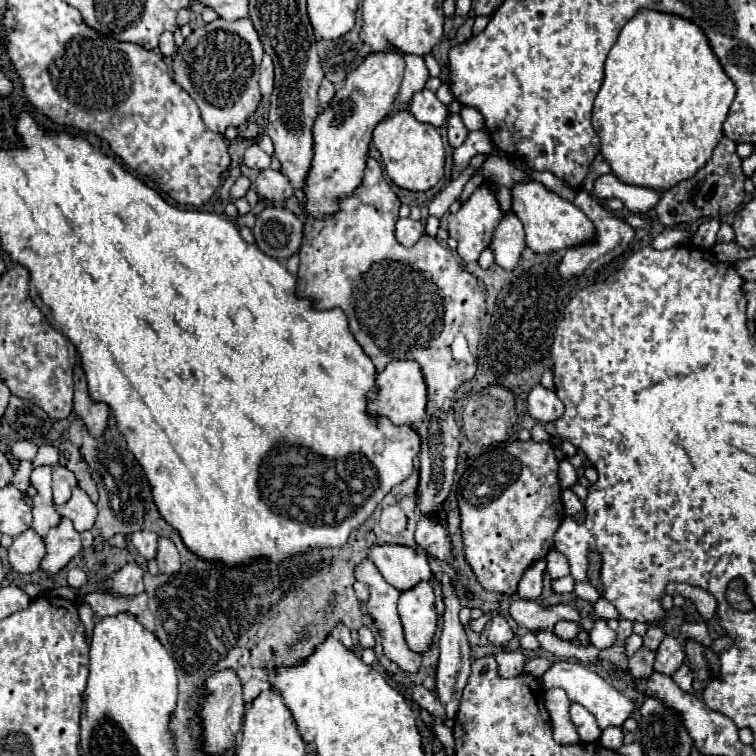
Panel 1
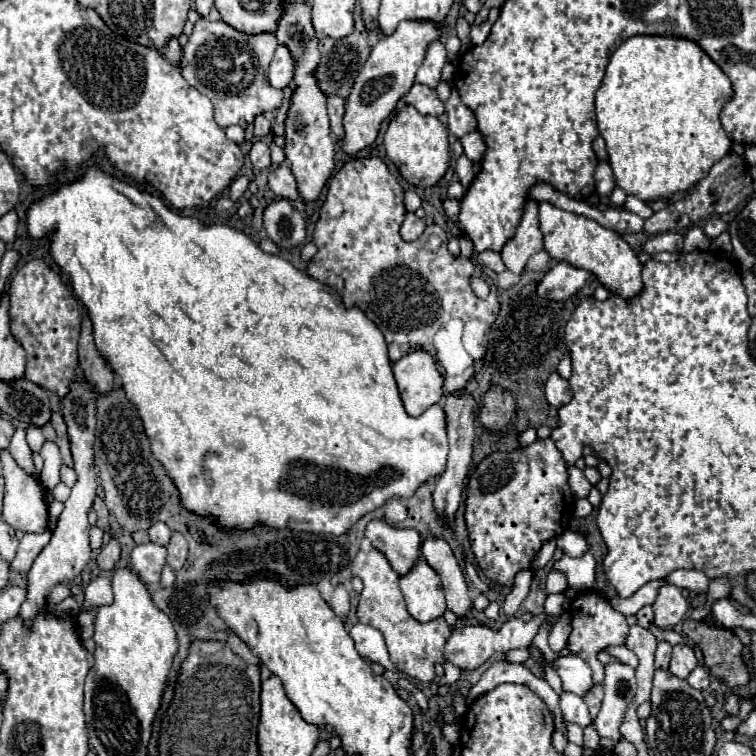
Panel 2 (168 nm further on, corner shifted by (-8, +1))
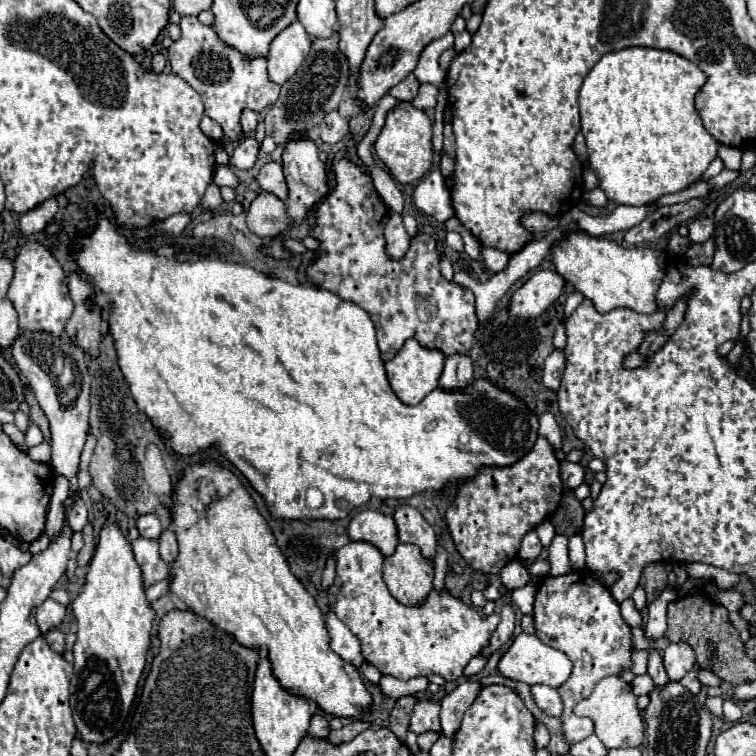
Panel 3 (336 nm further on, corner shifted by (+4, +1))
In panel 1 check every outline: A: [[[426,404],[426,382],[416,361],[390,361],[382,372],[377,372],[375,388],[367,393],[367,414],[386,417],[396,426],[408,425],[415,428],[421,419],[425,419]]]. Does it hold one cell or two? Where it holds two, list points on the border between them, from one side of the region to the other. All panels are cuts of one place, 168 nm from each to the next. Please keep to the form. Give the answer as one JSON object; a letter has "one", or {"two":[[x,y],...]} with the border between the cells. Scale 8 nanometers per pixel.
{"A":"one"}

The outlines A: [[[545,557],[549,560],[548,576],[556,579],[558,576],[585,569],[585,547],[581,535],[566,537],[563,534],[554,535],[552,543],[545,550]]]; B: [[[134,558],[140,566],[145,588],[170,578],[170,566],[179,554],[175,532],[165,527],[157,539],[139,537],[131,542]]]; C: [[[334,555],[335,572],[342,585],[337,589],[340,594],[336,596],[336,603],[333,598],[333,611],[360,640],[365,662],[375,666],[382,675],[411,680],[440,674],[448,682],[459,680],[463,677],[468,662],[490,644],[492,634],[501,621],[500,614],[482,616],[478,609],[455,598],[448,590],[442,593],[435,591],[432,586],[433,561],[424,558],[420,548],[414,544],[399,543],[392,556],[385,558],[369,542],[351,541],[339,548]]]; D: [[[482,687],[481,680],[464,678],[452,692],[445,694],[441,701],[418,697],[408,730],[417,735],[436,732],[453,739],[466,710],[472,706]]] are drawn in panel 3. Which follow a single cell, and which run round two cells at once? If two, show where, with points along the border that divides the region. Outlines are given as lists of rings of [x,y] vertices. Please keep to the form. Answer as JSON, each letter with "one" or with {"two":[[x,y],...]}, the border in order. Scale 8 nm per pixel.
{"A":{"two":[[569,538],[567,552],[573,570]]},"B":{"two":[[157,538],[158,553],[170,565]]},"C":{"two":[[385,558],[382,562],[383,582],[401,603],[422,605],[432,588]]},"D":{"two":[[440,701],[438,716],[442,734]]}}

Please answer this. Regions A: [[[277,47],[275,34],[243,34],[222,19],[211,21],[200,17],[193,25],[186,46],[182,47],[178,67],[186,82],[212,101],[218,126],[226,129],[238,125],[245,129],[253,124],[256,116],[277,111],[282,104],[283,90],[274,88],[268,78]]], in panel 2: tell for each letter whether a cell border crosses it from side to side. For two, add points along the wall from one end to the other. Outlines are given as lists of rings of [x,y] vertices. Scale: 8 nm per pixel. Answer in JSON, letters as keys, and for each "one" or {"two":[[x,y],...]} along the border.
{"A":"one"}

